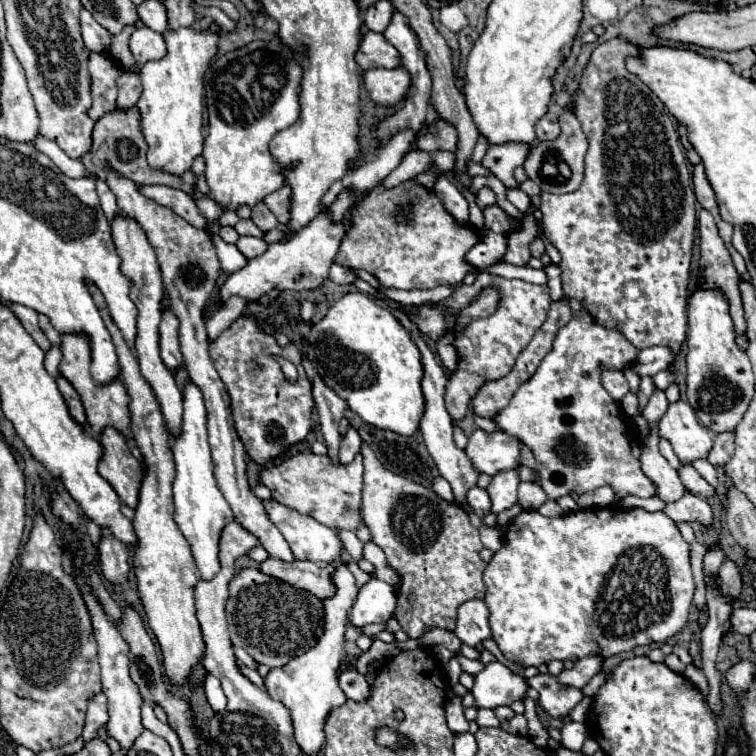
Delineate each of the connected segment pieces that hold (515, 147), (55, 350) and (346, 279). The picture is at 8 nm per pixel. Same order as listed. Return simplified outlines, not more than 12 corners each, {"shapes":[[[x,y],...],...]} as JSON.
{"shapes":[[[531,145],[491,147],[483,167],[491,169],[505,189],[515,189],[513,169],[523,165]],[[59,347],[45,355],[45,369],[51,377],[59,377]],[[333,263],[329,279],[339,285],[351,285],[357,279],[353,269]]]}

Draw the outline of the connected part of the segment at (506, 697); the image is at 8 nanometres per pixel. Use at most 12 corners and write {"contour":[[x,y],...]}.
{"contour":[[491,661],[471,689],[475,709],[523,699],[527,683]]}

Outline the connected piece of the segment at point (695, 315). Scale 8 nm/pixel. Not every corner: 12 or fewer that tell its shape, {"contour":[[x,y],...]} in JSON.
{"contour":[[721,289],[687,305],[687,393],[713,433],[753,399]]}

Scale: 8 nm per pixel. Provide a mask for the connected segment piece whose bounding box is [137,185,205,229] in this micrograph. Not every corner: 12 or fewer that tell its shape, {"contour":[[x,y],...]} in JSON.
{"contour":[[137,185],[141,195],[205,229],[195,201],[169,185]]}

